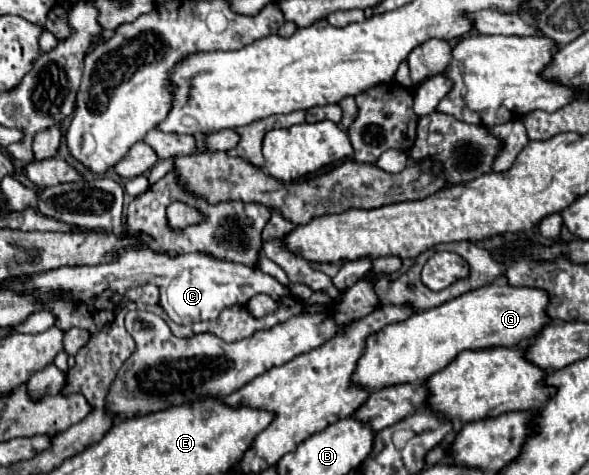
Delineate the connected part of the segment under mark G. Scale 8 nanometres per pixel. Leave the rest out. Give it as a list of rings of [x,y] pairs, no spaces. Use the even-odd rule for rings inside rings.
[[[483,285],[479,289],[467,291],[451,301],[445,301],[439,307],[425,309],[413,313],[409,319],[391,323],[377,333],[371,333],[365,339],[365,351],[357,361],[357,367],[351,375],[351,383],[359,385],[367,391],[401,385],[401,383],[421,383],[425,375],[433,375],[433,371],[441,371],[449,359],[455,359],[461,351],[483,351],[493,347],[517,347],[525,343],[525,339],[533,339],[543,325],[551,319],[541,315],[545,311],[545,291],[529,289],[529,287],[509,287],[509,285]]]

